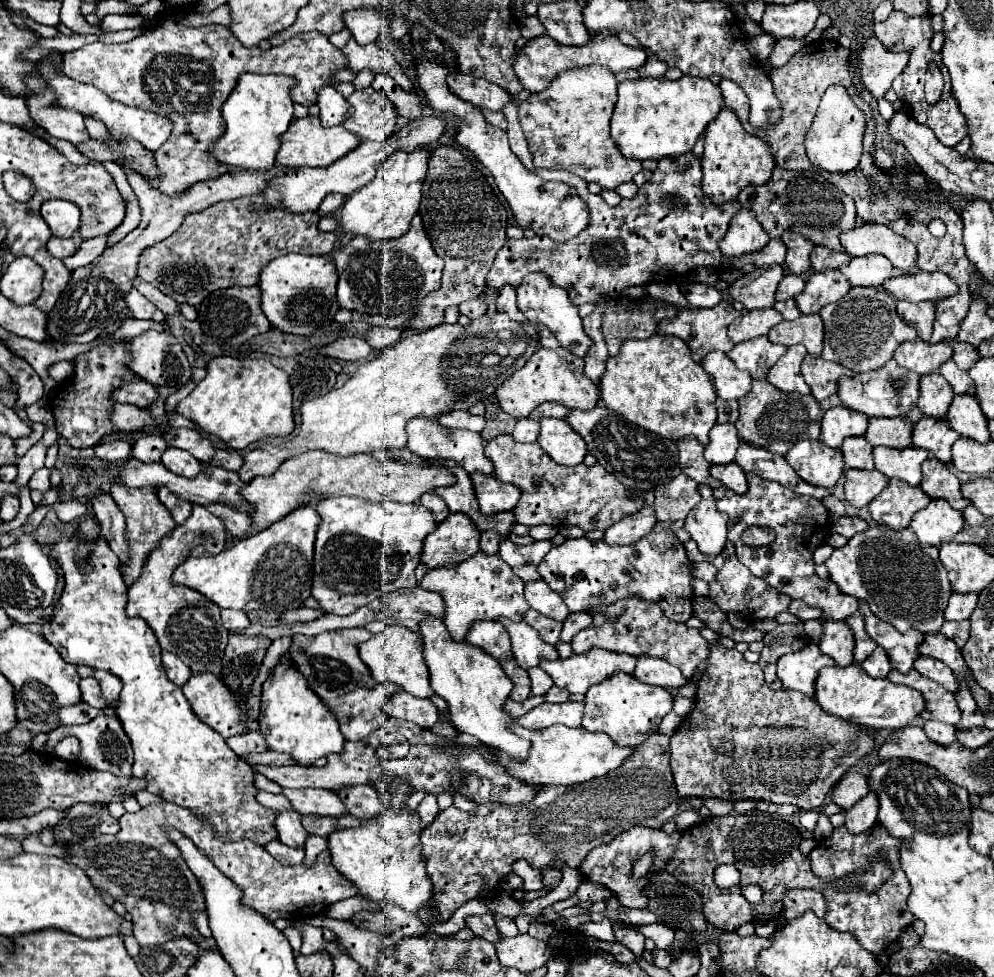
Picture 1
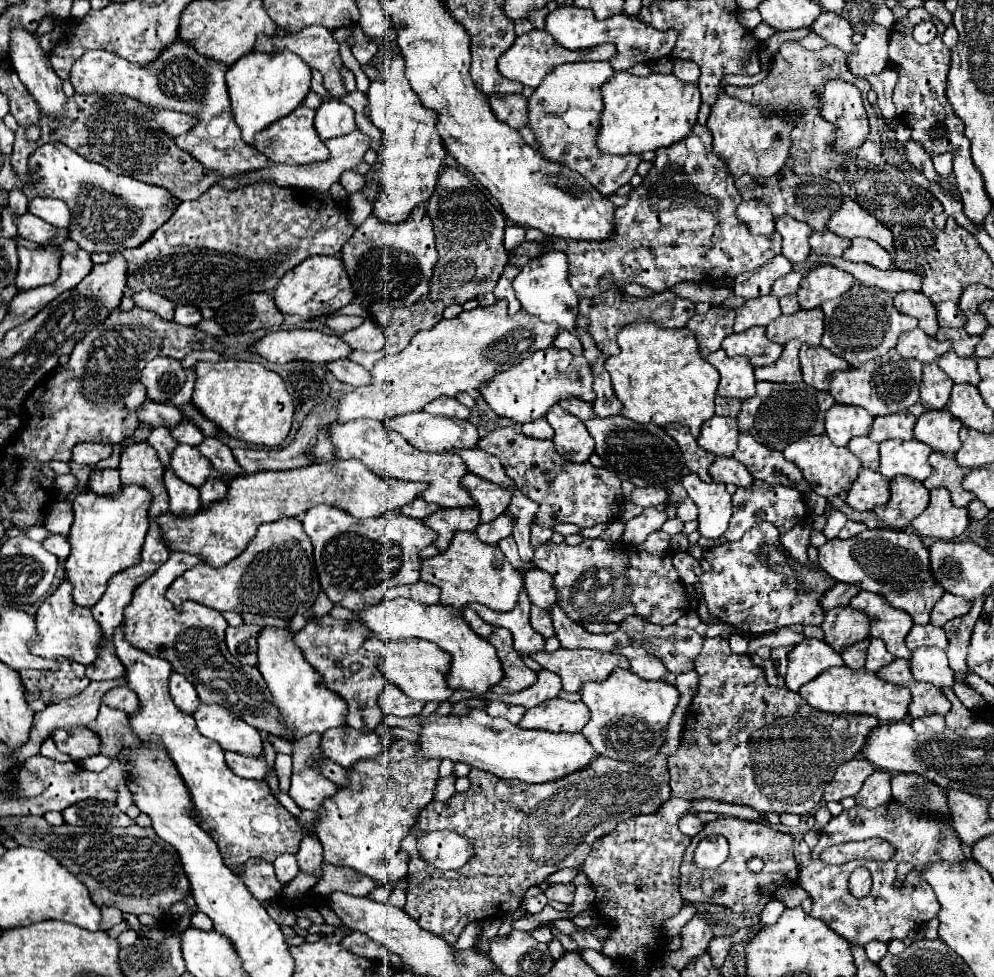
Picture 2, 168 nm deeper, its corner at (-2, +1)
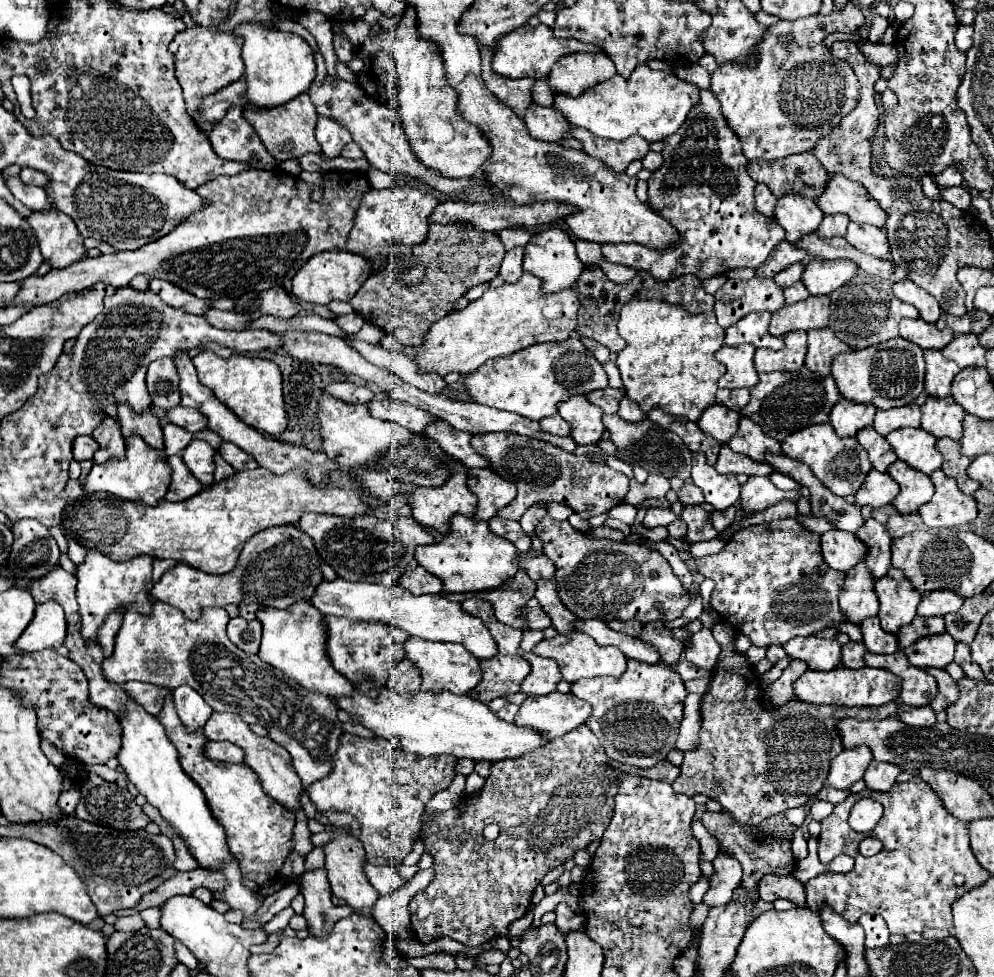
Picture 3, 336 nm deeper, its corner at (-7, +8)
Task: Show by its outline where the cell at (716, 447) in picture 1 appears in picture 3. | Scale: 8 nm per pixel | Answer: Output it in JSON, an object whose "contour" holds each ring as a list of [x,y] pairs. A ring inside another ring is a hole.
{"contour":[[[712,404],[712,408],[706,408],[700,416],[700,420],[696,422],[700,426],[700,430],[712,438],[716,438],[718,442],[728,442],[736,430],[738,430],[738,420],[740,414],[720,406],[720,404]]]}

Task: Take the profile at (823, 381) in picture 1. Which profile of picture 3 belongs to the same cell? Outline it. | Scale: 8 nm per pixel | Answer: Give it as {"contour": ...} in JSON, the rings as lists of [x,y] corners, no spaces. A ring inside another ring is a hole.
{"contour":[[[820,328],[820,330],[808,330],[808,354],[806,354],[806,366],[820,374],[828,376],[830,374],[830,364],[836,354],[850,352],[848,344],[838,340],[830,328]]]}

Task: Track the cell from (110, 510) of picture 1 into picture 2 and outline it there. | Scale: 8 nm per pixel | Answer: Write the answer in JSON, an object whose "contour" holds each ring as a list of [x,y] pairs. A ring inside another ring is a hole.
{"contour":[[[105,469],[99,473],[91,473],[89,489],[97,495],[103,495],[103,497],[117,497],[119,489],[121,489],[119,471],[117,469]]]}

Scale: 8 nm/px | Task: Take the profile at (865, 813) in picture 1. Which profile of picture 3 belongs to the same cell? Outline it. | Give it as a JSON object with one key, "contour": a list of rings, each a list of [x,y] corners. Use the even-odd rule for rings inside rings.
{"contour":[[[872,760],[872,764],[868,766],[868,770],[864,774],[864,782],[870,790],[888,792],[888,788],[894,786],[898,774],[900,774],[900,768],[896,768],[894,764]]]}

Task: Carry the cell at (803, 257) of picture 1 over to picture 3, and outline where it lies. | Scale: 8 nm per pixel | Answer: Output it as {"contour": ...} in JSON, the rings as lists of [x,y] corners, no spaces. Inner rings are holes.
{"contour":[[[796,194],[780,196],[774,208],[774,216],[778,224],[786,230],[786,240],[790,244],[800,240],[800,236],[804,234],[816,232],[818,224],[824,218],[822,210],[816,206],[814,200]]]}

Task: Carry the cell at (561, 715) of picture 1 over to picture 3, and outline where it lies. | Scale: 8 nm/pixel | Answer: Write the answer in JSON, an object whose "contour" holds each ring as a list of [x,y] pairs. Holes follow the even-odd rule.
{"contour":[[[550,692],[544,696],[528,696],[518,714],[516,724],[536,730],[546,742],[552,742],[572,728],[582,726],[590,718],[590,704],[574,694]]]}

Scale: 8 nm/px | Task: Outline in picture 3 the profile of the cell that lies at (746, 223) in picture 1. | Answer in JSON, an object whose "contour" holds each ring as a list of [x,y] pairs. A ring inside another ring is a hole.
{"contour":[[[756,184],[756,188],[754,188],[756,210],[766,214],[768,218],[772,218],[774,216],[774,204],[776,204],[776,196],[772,196],[772,192],[764,184]]]}

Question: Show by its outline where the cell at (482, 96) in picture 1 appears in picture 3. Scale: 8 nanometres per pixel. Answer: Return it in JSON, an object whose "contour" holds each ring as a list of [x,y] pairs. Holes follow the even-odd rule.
{"contour":[[[532,104],[524,116],[524,124],[528,126],[530,134],[538,140],[560,144],[562,140],[570,138],[572,126],[564,120],[564,116],[554,108],[542,108]]]}

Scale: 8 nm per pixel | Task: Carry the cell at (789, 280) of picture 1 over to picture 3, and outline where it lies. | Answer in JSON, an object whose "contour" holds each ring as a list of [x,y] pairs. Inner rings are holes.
{"contour":[[[796,262],[796,264],[792,264],[790,268],[780,270],[780,272],[774,276],[774,280],[776,280],[776,284],[778,284],[780,288],[792,286],[794,282],[798,282],[798,280],[800,280],[802,270],[804,270],[804,264],[802,264],[802,262]]]}

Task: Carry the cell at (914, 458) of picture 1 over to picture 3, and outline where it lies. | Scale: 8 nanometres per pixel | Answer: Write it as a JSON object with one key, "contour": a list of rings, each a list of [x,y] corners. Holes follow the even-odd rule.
{"contour":[[[900,428],[886,436],[886,440],[892,444],[896,456],[904,462],[908,462],[912,468],[930,474],[942,466],[942,456],[934,448],[936,438],[922,428]]]}

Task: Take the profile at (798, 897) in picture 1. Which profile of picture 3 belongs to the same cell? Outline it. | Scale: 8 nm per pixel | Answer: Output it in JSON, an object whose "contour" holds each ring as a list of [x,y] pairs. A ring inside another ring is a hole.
{"contour":[[[768,874],[758,882],[758,896],[766,902],[774,902],[778,898],[788,898],[800,906],[806,904],[804,886],[794,876],[778,876]]]}

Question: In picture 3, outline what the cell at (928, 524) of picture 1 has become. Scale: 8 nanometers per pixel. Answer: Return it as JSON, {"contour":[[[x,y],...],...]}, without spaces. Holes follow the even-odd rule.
{"contour":[[[934,470],[930,478],[936,486],[936,494],[918,510],[926,526],[956,530],[970,524],[978,516],[976,500],[962,494],[956,480],[946,476],[942,470]]]}

